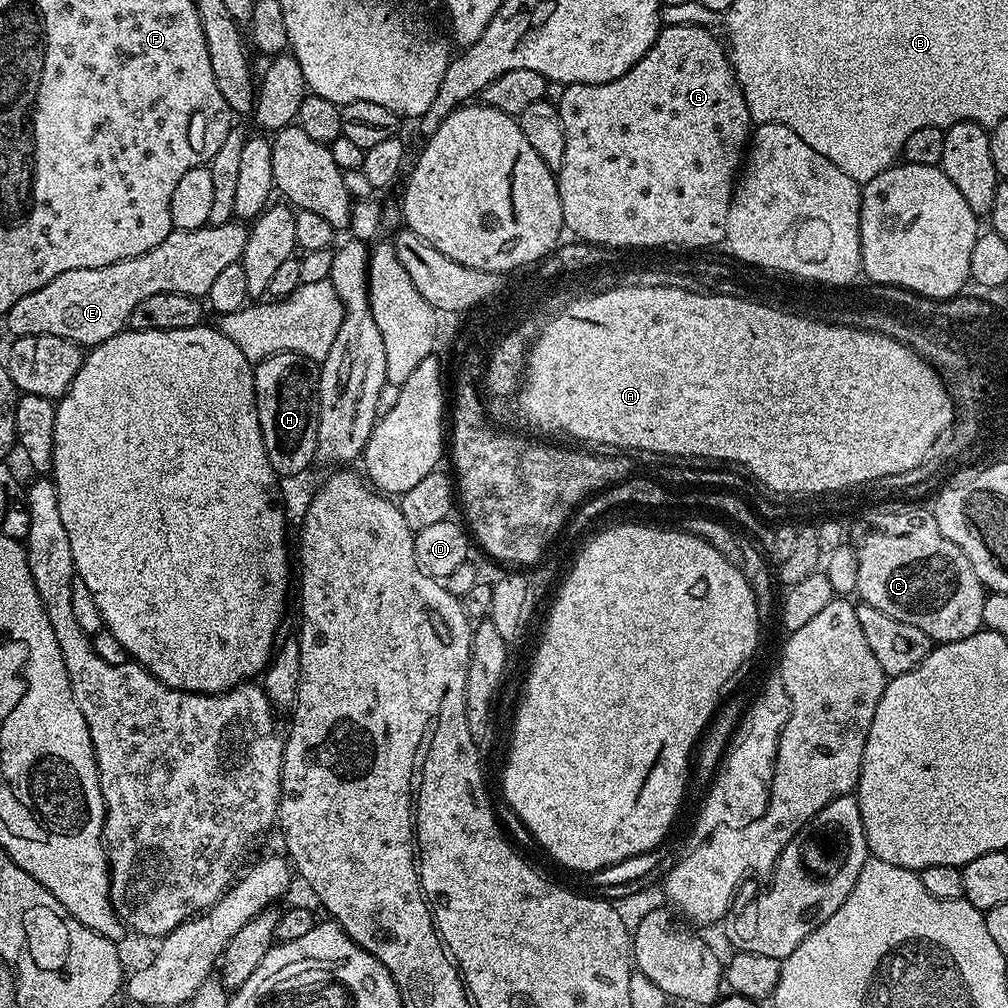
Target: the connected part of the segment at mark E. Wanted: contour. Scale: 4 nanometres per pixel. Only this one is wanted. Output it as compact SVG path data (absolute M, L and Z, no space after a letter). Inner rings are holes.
M240 222L205 226L189 232L173 231L154 250L114 262L110 266L66 270L42 290L18 298L6 314L13 337L61 336L81 346L95 346L114 338L128 328L130 314L142 298L154 294L181 292L197 298L207 297L210 286L225 266L237 263L244 252L248 228Z

